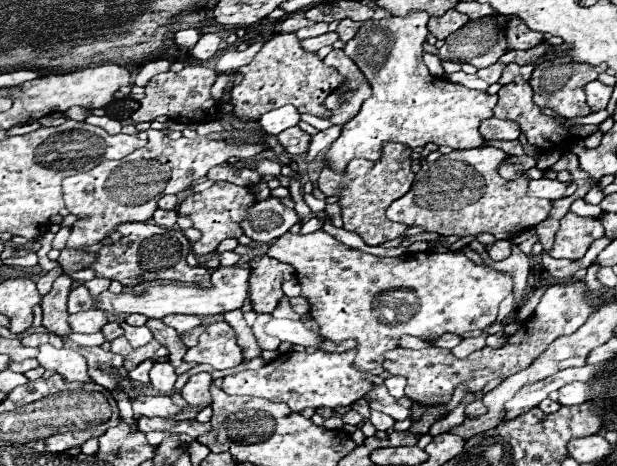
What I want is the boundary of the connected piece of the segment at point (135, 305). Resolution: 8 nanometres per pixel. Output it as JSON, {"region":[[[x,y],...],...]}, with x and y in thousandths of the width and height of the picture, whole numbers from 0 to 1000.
{"region":[[[373,571],[353,575],[340,592],[340,614],[327,618],[305,605],[266,605],[266,609],[230,609],[227,618],[201,618],[185,631],[169,622],[159,639],[149,635],[152,661],[162,661],[172,674],[233,674],[240,682],[266,682],[272,674],[318,674],[318,678],[347,678],[366,674],[373,665],[392,661],[405,627],[405,575]]]}

